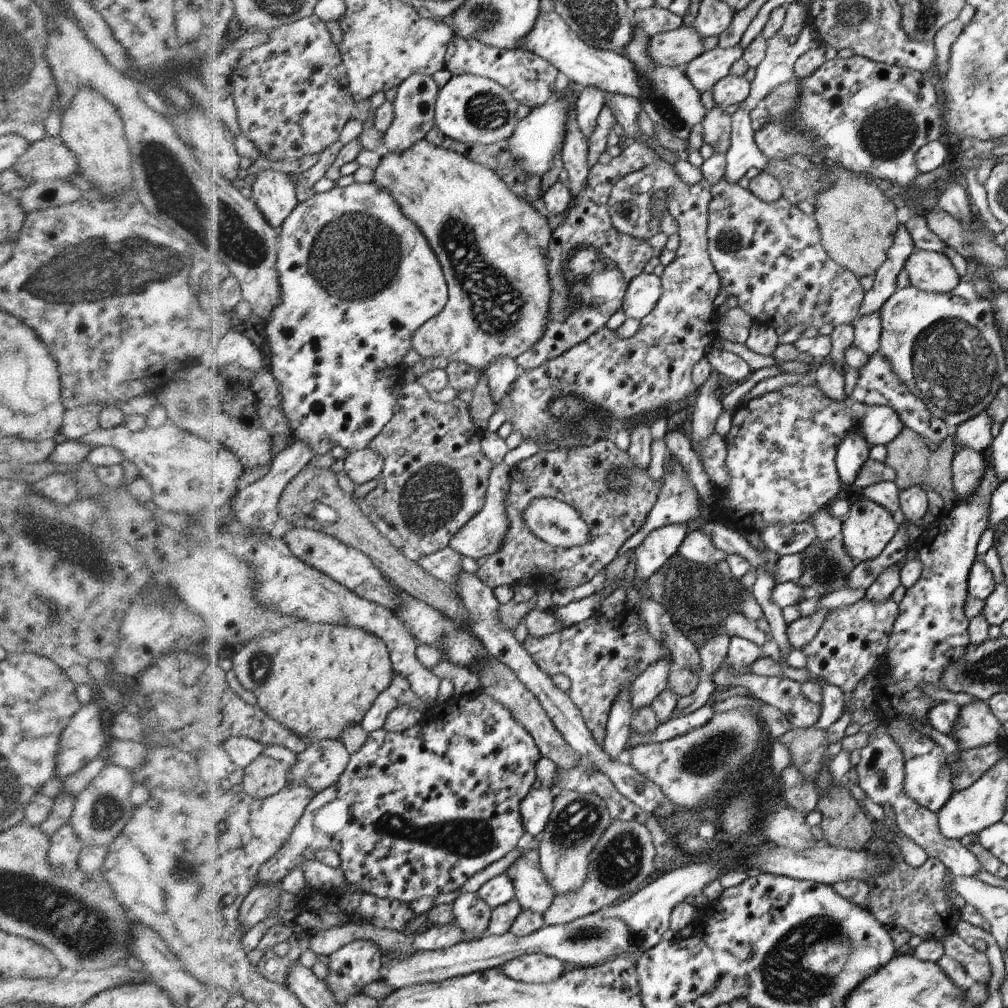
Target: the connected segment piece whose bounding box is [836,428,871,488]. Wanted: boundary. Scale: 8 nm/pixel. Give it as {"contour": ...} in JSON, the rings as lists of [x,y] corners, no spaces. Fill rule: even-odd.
{"contour":[[[852,428],[852,432],[844,438],[842,444],[839,444],[836,464],[839,465],[840,480],[844,481],[847,488],[854,484],[858,472],[869,459],[870,448],[858,428]]]}

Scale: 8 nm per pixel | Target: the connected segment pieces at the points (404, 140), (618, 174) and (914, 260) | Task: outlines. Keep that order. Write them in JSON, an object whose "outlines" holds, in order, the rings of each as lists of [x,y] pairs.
{"outlines":[[[[420,73],[412,75],[402,86],[398,87],[395,100],[397,117],[392,128],[384,136],[381,149],[383,153],[400,152],[402,154],[402,152],[414,148],[418,142],[428,138],[430,132],[438,127],[436,109],[440,92],[442,92],[442,88],[438,86],[438,82],[434,80],[433,76]]],[[[632,141],[608,164],[596,163],[591,166],[584,190],[576,196],[576,204],[571,207],[568,216],[557,225],[556,236],[551,236],[548,268],[552,268],[552,312],[548,312],[544,338],[516,358],[523,372],[530,372],[583,343],[606,326],[612,314],[623,308],[627,288],[646,268],[648,260],[654,256],[654,250],[648,242],[632,238],[615,227],[608,199],[611,198],[612,188],[624,175],[642,170],[652,164],[654,158],[656,152],[653,145]]],[[[918,250],[906,260],[904,268],[911,286],[929,293],[948,294],[962,279],[955,265],[942,252]]]]}

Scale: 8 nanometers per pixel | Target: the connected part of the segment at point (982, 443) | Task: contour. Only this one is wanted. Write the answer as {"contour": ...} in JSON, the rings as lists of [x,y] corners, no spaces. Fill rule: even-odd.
{"contour":[[[981,412],[966,423],[959,424],[953,432],[956,447],[974,448],[981,454],[987,452],[994,439],[990,433],[992,424],[992,418],[988,416],[988,412]]]}

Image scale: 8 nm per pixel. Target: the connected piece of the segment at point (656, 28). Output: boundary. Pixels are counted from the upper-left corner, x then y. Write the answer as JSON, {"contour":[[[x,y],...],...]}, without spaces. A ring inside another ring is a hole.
{"contour":[[[653,6],[634,12],[634,24],[652,38],[655,34],[680,28],[683,18],[669,11],[669,8]]]}

